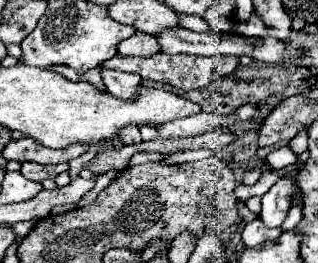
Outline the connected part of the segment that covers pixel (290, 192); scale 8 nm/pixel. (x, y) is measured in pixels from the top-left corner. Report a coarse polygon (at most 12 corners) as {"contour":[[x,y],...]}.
{"contour":[[281,178],[263,196],[265,226],[285,222],[297,186]]}

